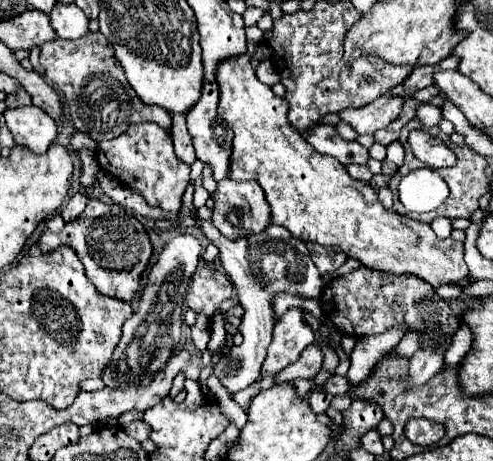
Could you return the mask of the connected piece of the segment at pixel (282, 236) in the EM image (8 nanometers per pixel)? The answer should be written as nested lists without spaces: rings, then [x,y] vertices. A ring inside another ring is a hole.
[[[201,221],[199,229],[219,247],[221,265],[237,289],[239,305],[243,305],[245,309],[245,315],[239,325],[243,343],[239,347],[231,347],[231,355],[219,359],[219,363],[215,365],[215,373],[219,381],[227,387],[229,393],[237,393],[259,379],[259,369],[265,359],[265,347],[269,345],[273,325],[275,325],[271,297],[275,293],[285,291],[291,295],[297,293],[297,295],[305,295],[311,299],[319,299],[323,291],[323,281],[321,281],[321,275],[317,273],[315,263],[307,255],[305,243],[299,239],[293,239],[285,229],[275,227],[273,235],[269,233],[269,241],[267,241],[267,229],[263,233],[245,235],[235,241],[225,239],[213,227],[211,221]]]

